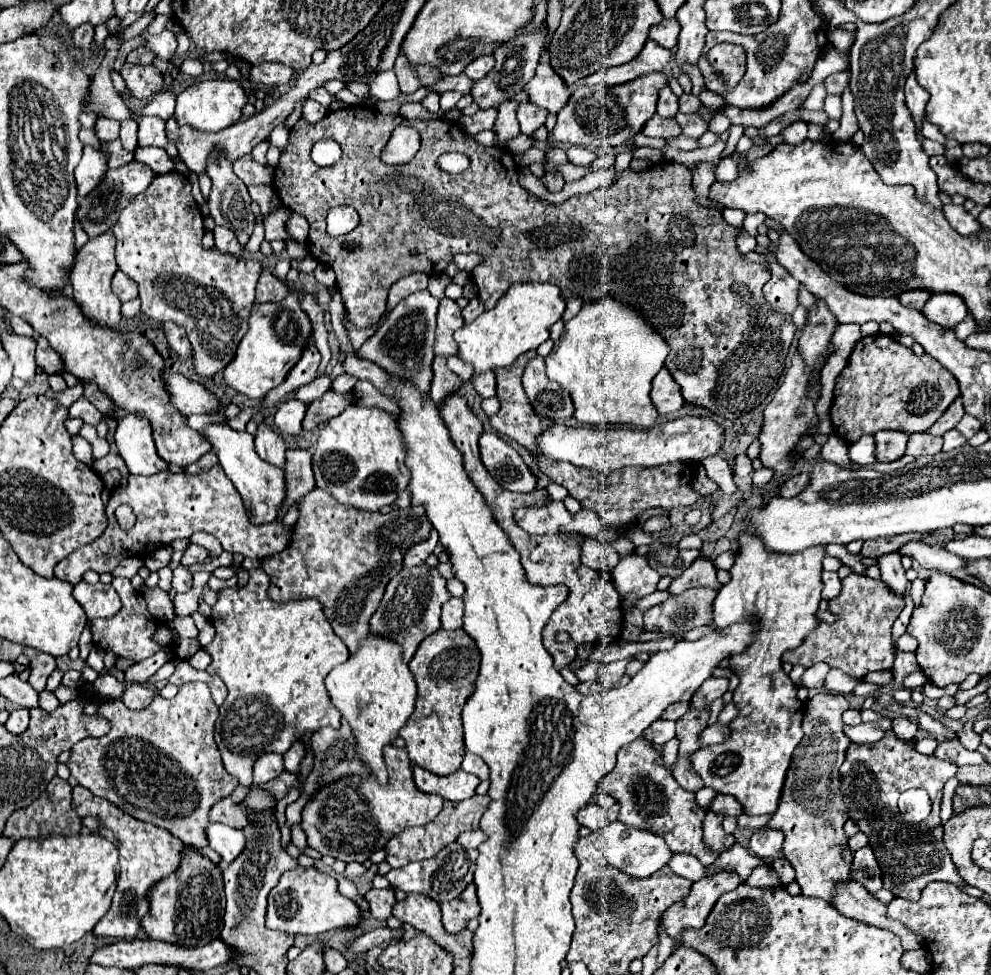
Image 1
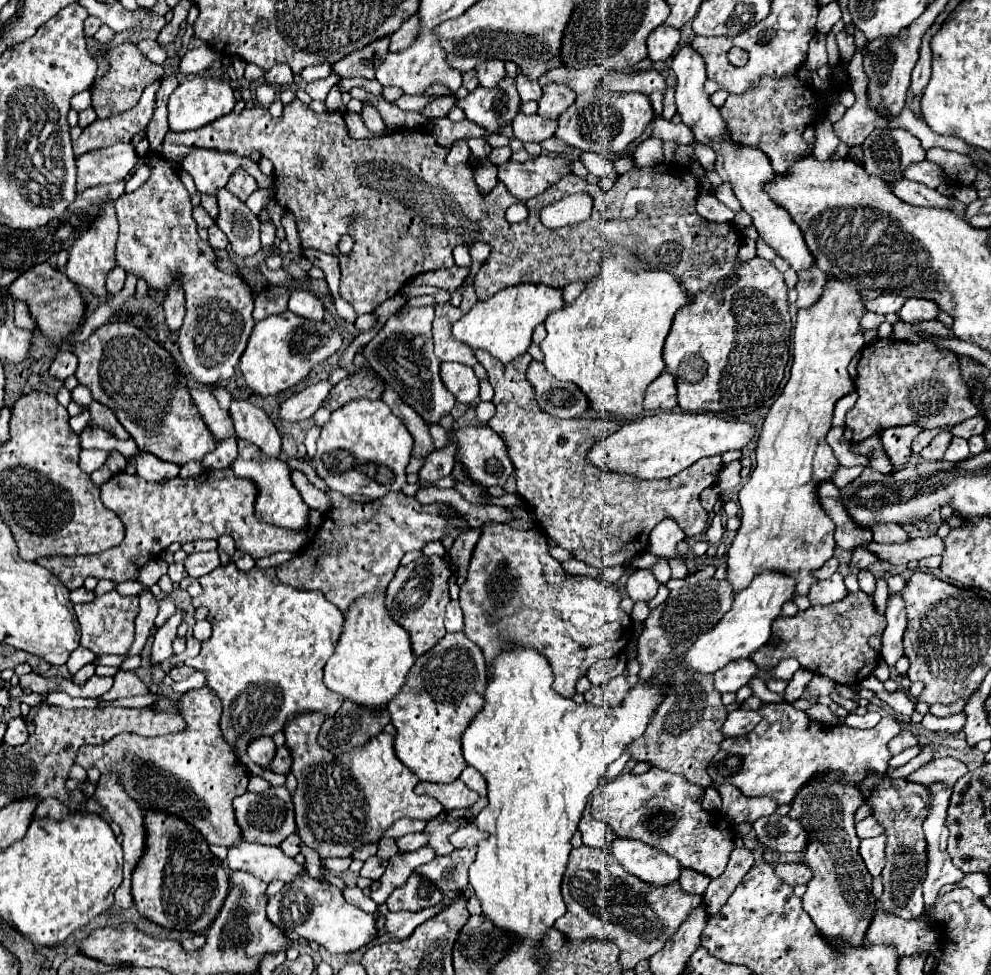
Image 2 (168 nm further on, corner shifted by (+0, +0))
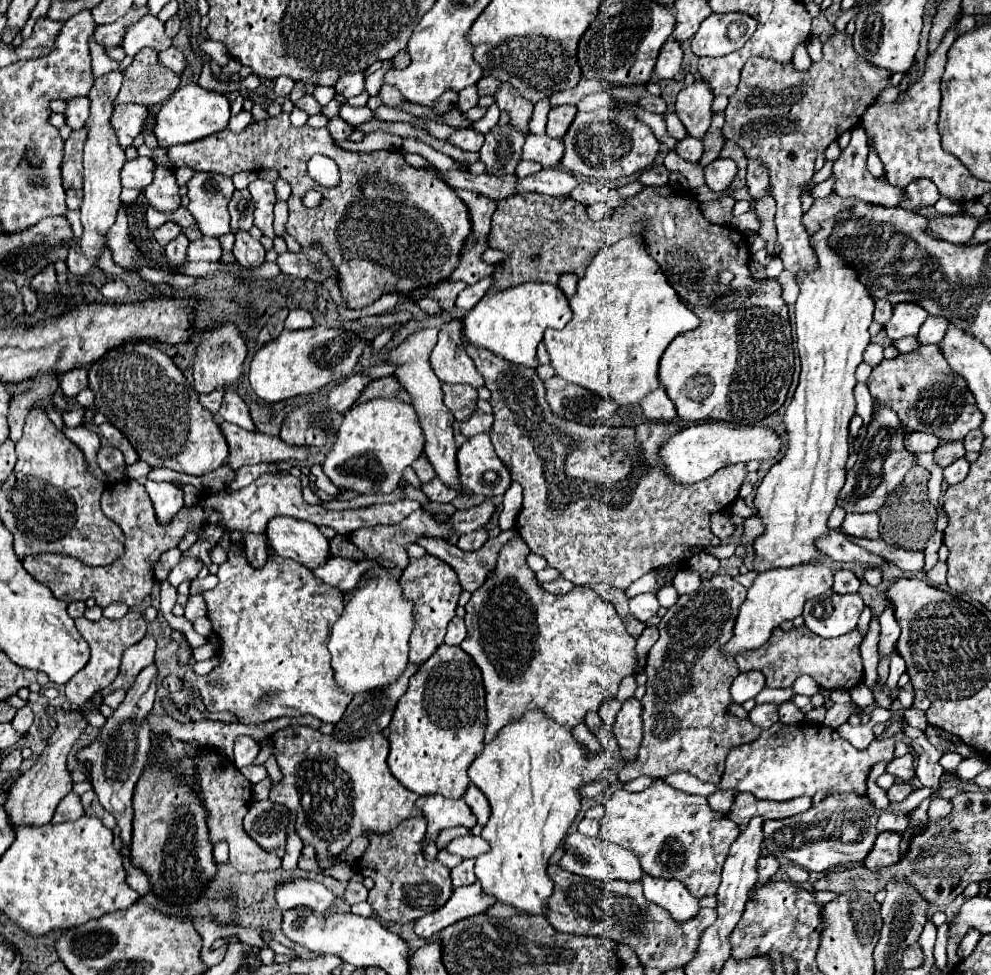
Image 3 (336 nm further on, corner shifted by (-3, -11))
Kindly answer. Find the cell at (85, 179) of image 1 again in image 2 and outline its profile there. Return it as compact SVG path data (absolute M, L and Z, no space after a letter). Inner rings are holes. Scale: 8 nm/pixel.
M114 144L102 150L92 150L78 158L76 192L90 186L128 180L138 164L138 154L132 144Z

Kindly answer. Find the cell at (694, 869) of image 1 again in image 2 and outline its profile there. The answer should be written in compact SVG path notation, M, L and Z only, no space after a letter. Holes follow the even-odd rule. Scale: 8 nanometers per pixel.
M682 870L682 876L680 876L680 886L684 892L690 892L690 894L704 894L706 886L708 886L708 878L698 874L698 872L692 872L692 870Z

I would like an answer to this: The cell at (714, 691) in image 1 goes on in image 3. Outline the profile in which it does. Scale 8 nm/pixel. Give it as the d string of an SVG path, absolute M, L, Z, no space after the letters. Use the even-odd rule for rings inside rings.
M745 671L733 679L729 693L731 699L741 705L747 699L755 699L763 687L765 687L765 675L761 671Z

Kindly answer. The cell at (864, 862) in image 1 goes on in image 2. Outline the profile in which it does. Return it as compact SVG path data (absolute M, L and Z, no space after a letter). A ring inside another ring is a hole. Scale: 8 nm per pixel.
M880 834L876 838L866 838L860 842L860 854L864 858L864 864L868 872L876 878L880 876L884 868L884 848L886 848L886 836Z

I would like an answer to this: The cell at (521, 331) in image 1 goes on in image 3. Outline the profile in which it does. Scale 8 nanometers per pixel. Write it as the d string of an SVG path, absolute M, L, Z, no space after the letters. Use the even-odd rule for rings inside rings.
M525 283L513 289L483 297L463 319L463 335L477 349L487 349L497 357L523 367L537 367L535 349L545 329L563 327L571 319L571 307L565 293L549 283Z

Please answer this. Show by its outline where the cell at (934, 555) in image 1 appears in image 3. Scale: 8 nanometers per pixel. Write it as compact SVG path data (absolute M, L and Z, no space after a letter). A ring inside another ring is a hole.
M849 513L841 525L841 531L855 537L867 537L867 539L881 539L879 533L879 515L877 513Z

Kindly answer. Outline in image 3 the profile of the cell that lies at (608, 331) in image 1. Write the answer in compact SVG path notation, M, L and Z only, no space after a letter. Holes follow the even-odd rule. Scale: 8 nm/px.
M627 237L601 249L591 261L585 277L579 279L577 293L569 303L573 319L561 331L547 329L543 339L555 375L603 395L619 407L639 405L647 393L659 387L659 359L663 351L679 333L695 329L701 323L701 319L679 299L659 265L649 257L649 253L645 253L641 237Z

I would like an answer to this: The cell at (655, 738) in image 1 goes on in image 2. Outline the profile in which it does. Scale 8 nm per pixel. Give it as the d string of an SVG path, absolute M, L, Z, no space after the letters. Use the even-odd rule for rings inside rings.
M625 751L620 758L618 758L617 760L615 760L614 762L612 762L612 764L610 764L607 768L607 771L605 773L605 778L608 781L612 781L613 779L615 779L618 775L620 775L622 773L622 770L624 768L624 766L626 765L626 763L630 760L630 754Z

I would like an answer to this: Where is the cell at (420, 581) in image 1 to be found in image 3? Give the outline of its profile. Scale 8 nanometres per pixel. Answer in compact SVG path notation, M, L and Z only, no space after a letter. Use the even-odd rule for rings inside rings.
M427 555L421 559L411 559L409 567L403 571L403 575L399 579L399 585L401 585L403 597L413 603L413 617L415 617L415 629L409 639L409 645L411 645L409 661L421 665L437 651L437 647L443 645L447 623L455 617L457 599L463 589L459 585L457 573L445 561L441 561L433 555Z

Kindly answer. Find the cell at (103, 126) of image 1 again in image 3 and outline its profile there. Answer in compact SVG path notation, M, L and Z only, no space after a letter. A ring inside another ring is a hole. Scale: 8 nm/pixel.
M75 97L69 101L69 107L65 111L67 117L67 125L77 131L81 127L85 127L87 119L89 119L89 97Z

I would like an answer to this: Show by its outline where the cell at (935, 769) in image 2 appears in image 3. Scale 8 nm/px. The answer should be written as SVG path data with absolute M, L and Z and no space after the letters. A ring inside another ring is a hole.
M897 781L889 791L887 791L887 797L889 801L903 801L907 795L911 795L915 791L915 787L911 783L905 783L905 781Z

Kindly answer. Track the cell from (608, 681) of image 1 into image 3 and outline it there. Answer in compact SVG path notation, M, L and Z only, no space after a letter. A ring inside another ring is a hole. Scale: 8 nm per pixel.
M627 699L621 705L615 721L615 737L621 749L625 751L625 761L631 761L637 755L637 747L641 743L641 705L637 699Z

